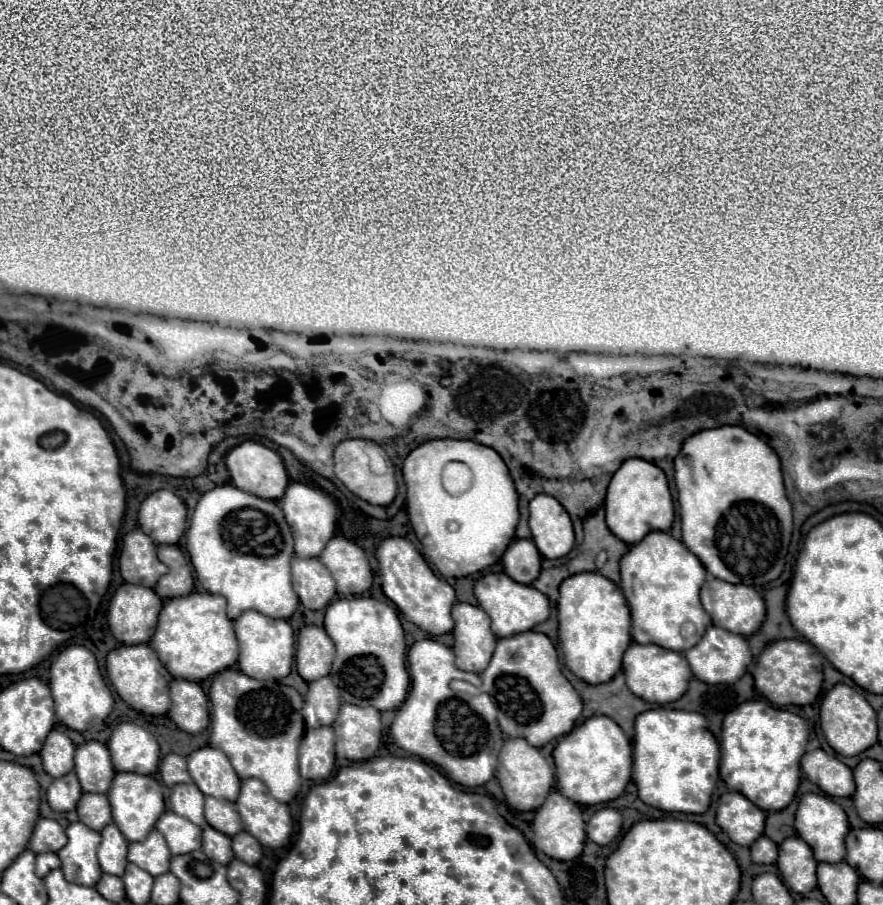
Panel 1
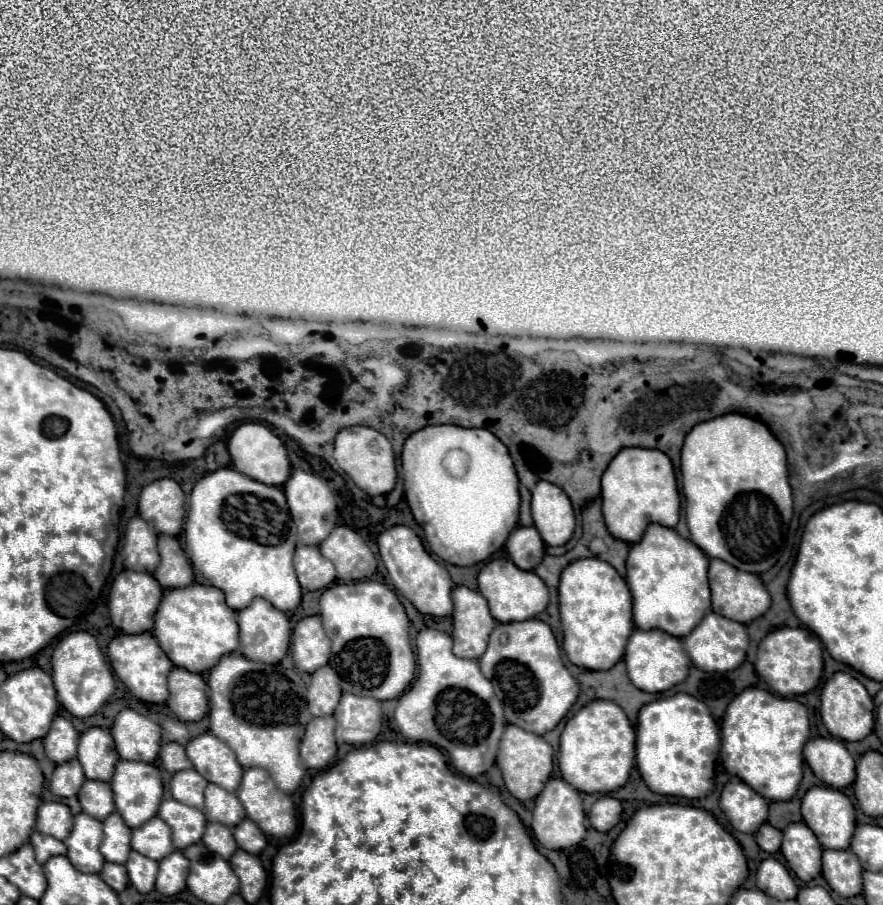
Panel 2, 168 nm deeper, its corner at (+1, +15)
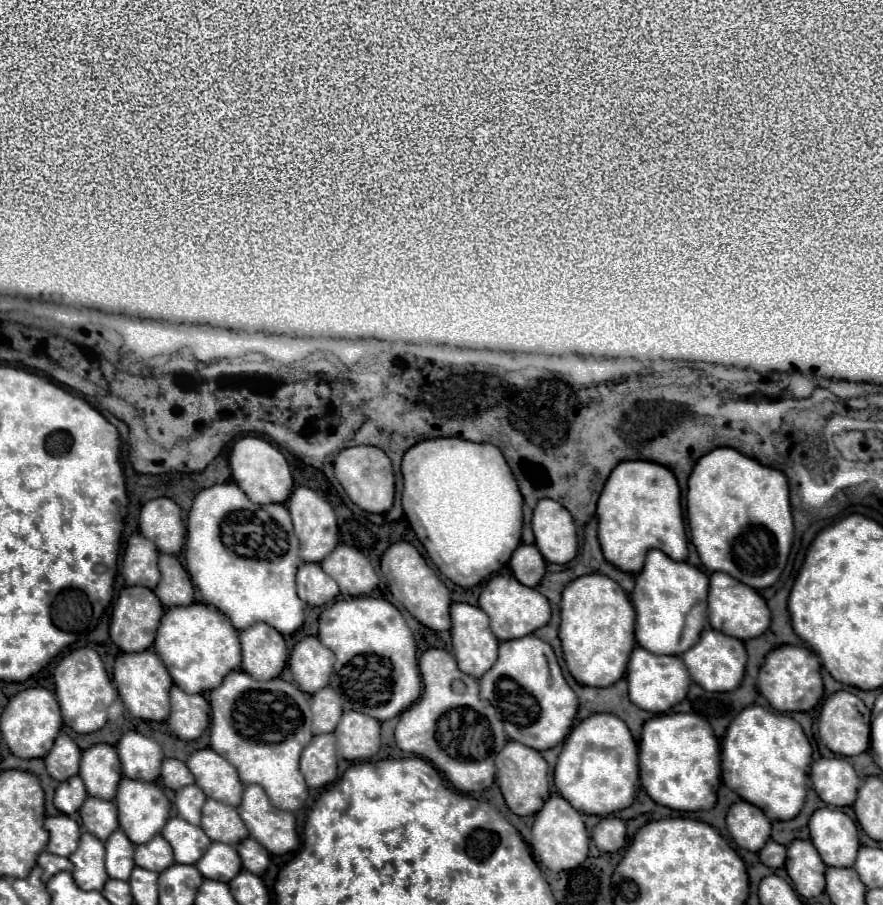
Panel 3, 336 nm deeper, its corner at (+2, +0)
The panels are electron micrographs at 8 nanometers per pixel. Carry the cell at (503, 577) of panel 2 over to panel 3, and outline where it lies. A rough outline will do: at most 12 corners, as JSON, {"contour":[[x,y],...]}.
{"contour":[[512,575],[492,577],[480,609],[492,633],[518,639],[550,621],[548,599]]}

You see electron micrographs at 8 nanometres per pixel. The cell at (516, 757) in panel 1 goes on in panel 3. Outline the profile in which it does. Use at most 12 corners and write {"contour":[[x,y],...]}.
{"contour":[[508,741],[496,783],[512,813],[548,799],[548,763]]}

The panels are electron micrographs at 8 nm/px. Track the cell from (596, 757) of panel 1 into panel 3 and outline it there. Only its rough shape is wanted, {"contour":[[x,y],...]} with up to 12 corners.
{"contour":[[596,713],[574,727],[554,785],[572,807],[630,807],[638,745]]}

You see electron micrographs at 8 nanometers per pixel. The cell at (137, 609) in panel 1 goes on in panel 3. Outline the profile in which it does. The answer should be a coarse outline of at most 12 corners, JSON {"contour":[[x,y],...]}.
{"contour":[[124,587],[112,641],[126,653],[150,649],[162,613],[146,587]]}

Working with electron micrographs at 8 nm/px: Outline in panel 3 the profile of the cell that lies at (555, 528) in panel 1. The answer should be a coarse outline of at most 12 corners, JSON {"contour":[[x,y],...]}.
{"contour":[[540,499],[532,531],[550,563],[568,563],[578,539],[572,515]]}

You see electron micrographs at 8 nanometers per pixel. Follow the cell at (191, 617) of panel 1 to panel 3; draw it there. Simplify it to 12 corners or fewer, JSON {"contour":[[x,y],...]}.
{"contour":[[204,603],[166,609],[154,651],[188,693],[240,665],[238,631]]}

